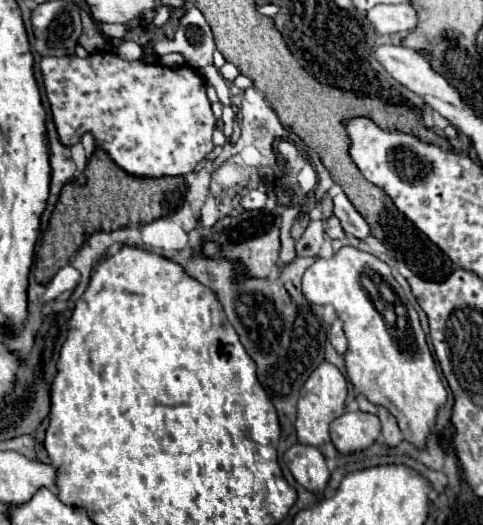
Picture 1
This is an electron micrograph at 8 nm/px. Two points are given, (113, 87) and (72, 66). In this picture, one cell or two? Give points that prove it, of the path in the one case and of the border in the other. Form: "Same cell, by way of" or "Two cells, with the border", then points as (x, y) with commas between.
Same cell, by way of (107, 82), (92, 77), (87, 70)

